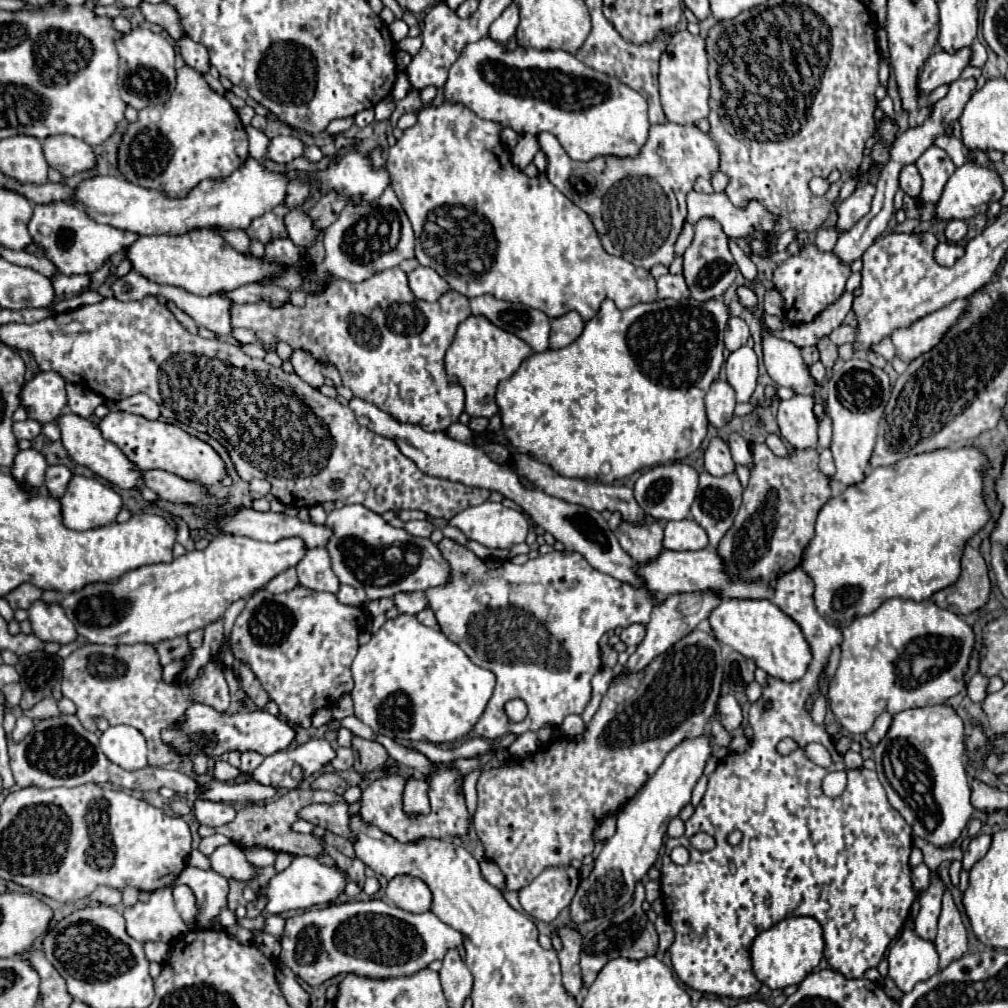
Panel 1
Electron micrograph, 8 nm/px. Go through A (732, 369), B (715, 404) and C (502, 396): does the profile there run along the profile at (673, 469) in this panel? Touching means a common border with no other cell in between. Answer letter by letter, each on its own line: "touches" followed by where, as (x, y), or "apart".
A: apart
B: apart
C: touches (663, 463)

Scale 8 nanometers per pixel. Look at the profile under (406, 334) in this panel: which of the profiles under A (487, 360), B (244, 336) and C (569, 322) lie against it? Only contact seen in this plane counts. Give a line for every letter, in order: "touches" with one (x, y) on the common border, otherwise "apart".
A: touches (445, 369)
B: touches (249, 330)
C: apart

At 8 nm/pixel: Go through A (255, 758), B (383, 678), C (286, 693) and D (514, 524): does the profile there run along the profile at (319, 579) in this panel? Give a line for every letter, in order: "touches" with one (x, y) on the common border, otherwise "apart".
A: apart
B: apart
C: touches (321, 591)
D: apart

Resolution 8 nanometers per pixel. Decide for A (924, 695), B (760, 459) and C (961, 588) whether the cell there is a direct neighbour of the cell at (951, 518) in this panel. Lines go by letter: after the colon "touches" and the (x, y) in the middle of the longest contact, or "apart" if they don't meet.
A: touches (881, 604)
B: touches (813, 528)
C: touches (957, 577)

